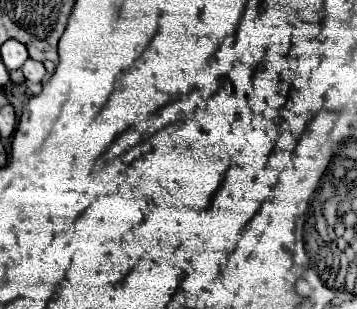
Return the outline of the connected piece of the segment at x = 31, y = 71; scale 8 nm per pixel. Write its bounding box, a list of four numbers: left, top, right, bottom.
[23,60,45,82]

